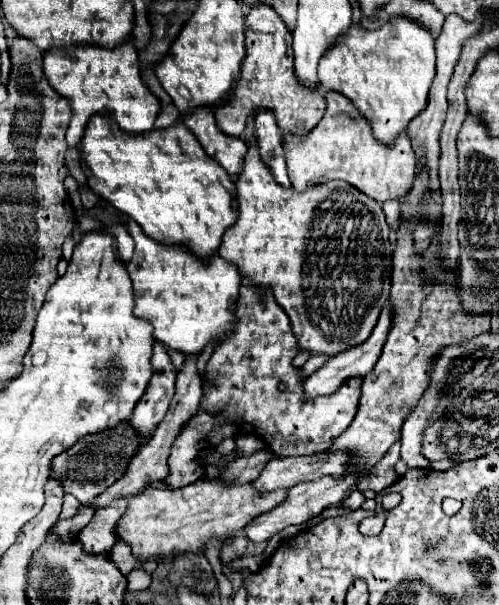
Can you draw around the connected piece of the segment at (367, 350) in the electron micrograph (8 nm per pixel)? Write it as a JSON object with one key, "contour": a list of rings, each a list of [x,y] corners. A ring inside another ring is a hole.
{"contour":[[[386,302],[386,306],[382,308],[380,320],[378,320],[378,324],[376,324],[370,340],[366,340],[364,344],[360,344],[358,348],[352,348],[350,352],[342,352],[342,356],[330,358],[320,370],[316,370],[310,378],[304,380],[304,400],[314,400],[316,396],[334,394],[346,380],[356,378],[356,376],[366,376],[366,372],[370,372],[370,368],[374,368],[374,364],[378,362],[378,356],[382,354],[382,348],[384,348],[386,338],[388,338],[388,332],[390,332],[392,316],[394,316],[394,308],[392,308],[390,302]]]}

